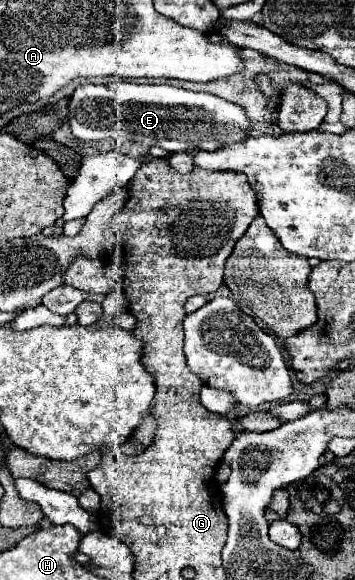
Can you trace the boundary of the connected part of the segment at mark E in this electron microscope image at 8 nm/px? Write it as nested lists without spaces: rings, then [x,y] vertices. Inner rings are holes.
[[[112,81],[108,85],[82,85],[70,97],[72,133],[82,141],[128,139],[174,151],[218,151],[250,139],[246,109],[210,93],[194,93],[172,85],[136,85]]]

